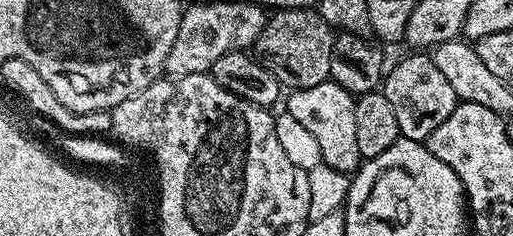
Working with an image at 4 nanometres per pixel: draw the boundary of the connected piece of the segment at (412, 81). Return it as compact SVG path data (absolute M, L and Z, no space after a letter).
M412 52L409 58L396 62L385 73L382 79L382 92L386 100L390 100L394 117L398 120L398 128L402 138L409 138L415 142L424 142L454 112L458 99L454 88L447 82L446 76L438 69L438 64L427 53Z

